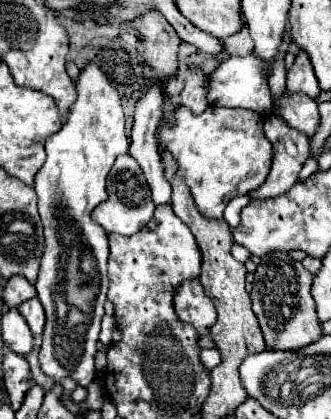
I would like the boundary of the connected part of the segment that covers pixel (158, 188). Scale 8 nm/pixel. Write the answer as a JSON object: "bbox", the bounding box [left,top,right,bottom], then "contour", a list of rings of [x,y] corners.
{"bbox":[129,82,171,206],"contour":[[[151,82],[145,88],[145,92],[141,94],[137,108],[135,108],[135,122],[133,122],[133,130],[131,130],[131,148],[129,148],[129,154],[137,160],[137,164],[141,166],[141,170],[147,178],[155,206],[171,204],[171,184],[163,176],[163,164],[161,164],[161,156],[157,152],[157,138],[155,138],[155,130],[157,130],[157,124],[161,120],[163,98],[165,98],[165,94],[163,94],[163,88],[159,82]]]}

